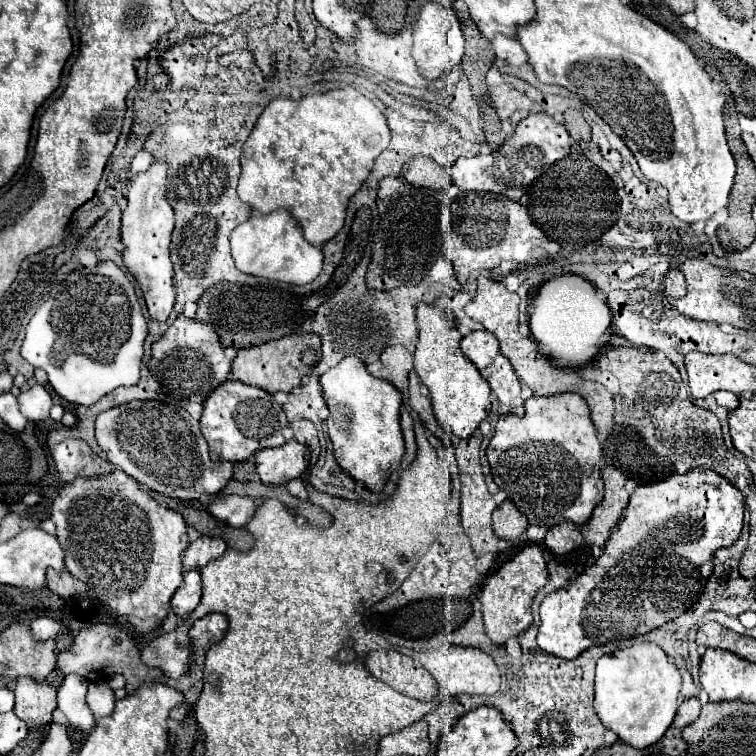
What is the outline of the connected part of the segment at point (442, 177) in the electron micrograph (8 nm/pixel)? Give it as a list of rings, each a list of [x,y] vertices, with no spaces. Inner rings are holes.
[[[413,156],[403,164],[401,176],[421,188],[433,188],[433,190],[447,190],[451,186],[449,170],[441,168],[433,158],[425,156]]]

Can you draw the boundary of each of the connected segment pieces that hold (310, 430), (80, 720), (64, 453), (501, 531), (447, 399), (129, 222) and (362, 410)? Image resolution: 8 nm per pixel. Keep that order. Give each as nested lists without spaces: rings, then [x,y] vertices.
[[[297,420],[295,424],[291,424],[291,430],[295,440],[311,442],[311,460],[315,460],[315,452],[319,452],[319,438],[315,426],[309,420]]]
[[[69,674],[69,676],[65,676],[61,688],[57,690],[59,710],[81,732],[91,732],[91,728],[95,724],[95,718],[85,702],[87,686],[89,686],[89,682],[83,676]]]
[[[77,438],[63,440],[61,444],[55,446],[53,460],[63,482],[71,482],[73,478],[79,476],[77,480],[73,480],[73,484],[61,486],[51,506],[51,520],[57,526],[57,538],[61,534],[61,548],[65,550],[65,568],[81,582],[85,582],[89,590],[95,594],[95,598],[107,604],[111,612],[119,616],[119,620],[131,624],[137,636],[153,630],[165,620],[169,612],[169,600],[183,582],[181,554],[189,546],[187,524],[183,516],[171,508],[163,508],[157,500],[151,498],[149,492],[145,492],[137,482],[133,482],[125,472],[115,470],[113,464],[95,454],[85,440]]]
[[[505,500],[501,506],[495,508],[493,512],[493,530],[499,538],[505,540],[517,540],[525,528],[529,526],[529,522],[525,520],[525,516],[515,508],[515,504],[511,500]]]
[[[419,302],[417,324],[419,342],[415,348],[415,372],[431,392],[433,412],[441,424],[449,426],[459,438],[469,438],[491,410],[491,388],[475,364],[461,352],[461,334],[457,332],[453,318],[443,308]]]
[[[155,160],[147,172],[135,174],[131,178],[129,190],[125,194],[127,206],[123,208],[123,218],[121,218],[121,238],[125,244],[123,262],[129,268],[129,272],[137,278],[151,318],[159,322],[165,322],[169,318],[175,304],[173,266],[169,260],[169,242],[175,218],[173,218],[173,208],[169,206],[165,196],[167,166],[169,164]]]
[[[353,354],[345,356],[337,366],[329,368],[319,378],[319,382],[329,406],[327,428],[339,466],[351,478],[363,482],[369,490],[381,492],[389,474],[399,468],[403,458],[399,390],[391,382],[373,376],[365,362]]]

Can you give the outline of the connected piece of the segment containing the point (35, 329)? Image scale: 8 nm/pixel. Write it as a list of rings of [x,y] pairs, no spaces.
[[[107,260],[93,268],[77,268],[67,274],[67,278],[51,292],[51,298],[45,300],[29,320],[21,356],[35,368],[43,368],[49,374],[49,384],[61,398],[73,404],[91,406],[115,388],[133,386],[139,382],[145,336],[147,322],[143,318],[135,288],[123,270],[115,262]]]

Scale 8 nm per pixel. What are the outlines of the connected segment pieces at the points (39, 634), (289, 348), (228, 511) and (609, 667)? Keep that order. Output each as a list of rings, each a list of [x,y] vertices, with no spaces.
[[[41,616],[41,618],[35,618],[31,622],[31,628],[33,628],[33,636],[37,640],[47,640],[47,638],[53,638],[59,632],[61,624],[57,620],[49,618],[49,616]]]
[[[313,332],[309,334],[293,334],[293,336],[285,336],[281,340],[273,340],[273,342],[265,342],[261,346],[253,346],[253,348],[243,348],[237,352],[231,372],[237,380],[249,384],[249,386],[257,386],[263,388],[269,394],[275,392],[291,392],[293,388],[297,388],[301,384],[301,372],[309,372],[309,364],[311,368],[321,360],[321,338]]]
[[[219,496],[209,504],[209,512],[231,526],[245,526],[249,522],[249,518],[253,516],[253,512],[257,510],[255,500],[247,498],[247,496]]]
[[[635,644],[597,662],[595,676],[595,712],[603,726],[617,732],[617,736],[633,748],[655,744],[671,726],[677,712],[677,698],[681,690],[679,668],[657,644]]]

